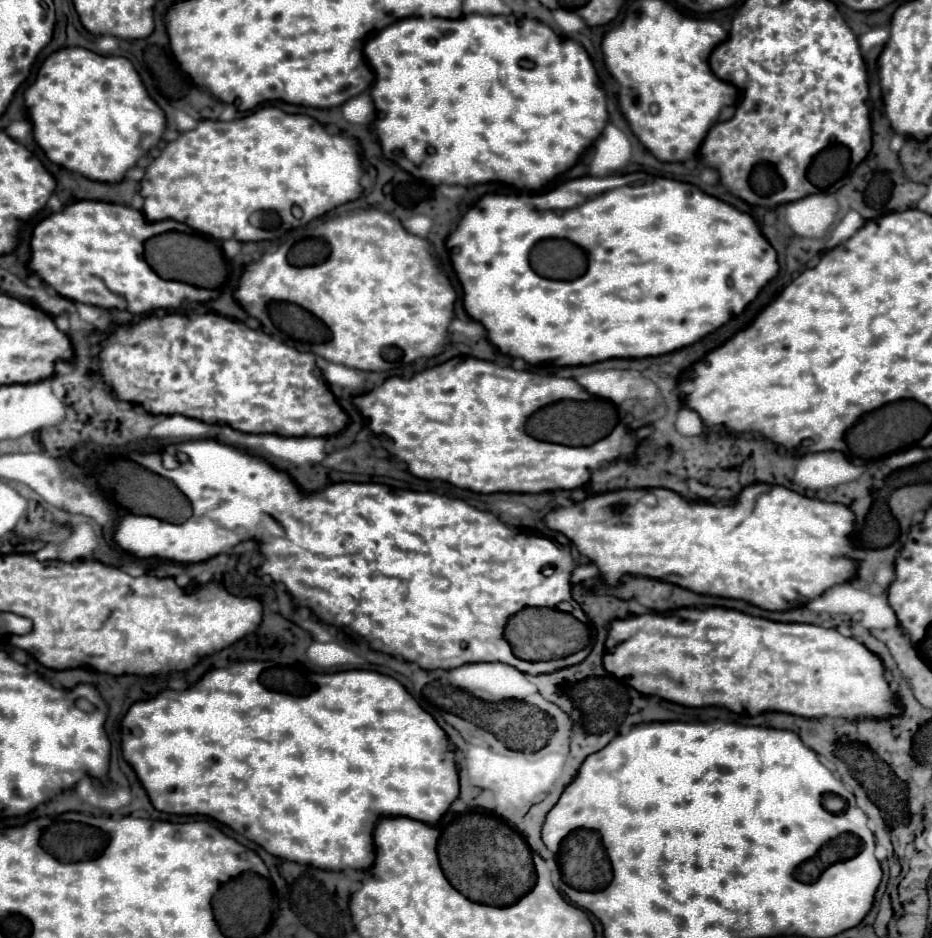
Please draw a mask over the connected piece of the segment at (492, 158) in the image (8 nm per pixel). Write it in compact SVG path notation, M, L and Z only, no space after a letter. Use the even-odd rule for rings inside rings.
M467 14L457 20L405 18L405 20L393 22L391 26L383 28L377 36L373 36L365 44L365 56L377 76L371 88L371 98L377 108L375 130L377 130L385 158L397 162L403 170L411 172L413 176L423 178L433 184L475 186L475 184L485 184L485 182L505 182L521 190L541 190L547 182L567 172L581 160L583 152L597 140L597 136L601 136L609 120L607 96L585 48L571 38L565 38L561 34L557 36L553 28L531 18L519 18L519 16L505 18L505 16L483 16L483 14Z

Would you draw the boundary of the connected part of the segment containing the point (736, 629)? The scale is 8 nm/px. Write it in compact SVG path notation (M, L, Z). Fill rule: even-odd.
M681 608L669 614L641 614L641 616L631 616L625 620L615 620L611 624L609 636L607 636L607 652L605 652L605 670L615 674L617 678L627 680L637 692L647 694L647 696L659 696L677 704L685 706L723 706L731 712L743 714L747 712L749 716L757 716L761 712L787 712L803 718L843 718L843 720L883 720L883 718L893 718L901 714L901 706L897 704L897 694L891 692L889 682L885 678L885 666L881 658L873 652L869 652L861 642L855 638L845 638L839 634L835 628L823 628L823 626L813 626L813 624L781 624L781 622L771 622L765 618L757 616L747 616L737 610L727 610L727 608Z

